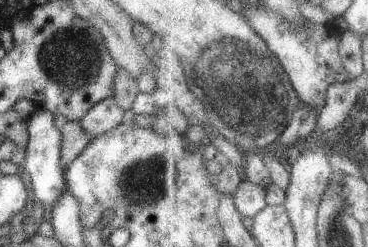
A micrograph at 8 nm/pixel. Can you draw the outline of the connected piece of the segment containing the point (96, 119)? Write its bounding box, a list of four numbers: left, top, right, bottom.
[78,97,123,138]

